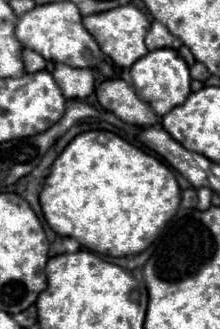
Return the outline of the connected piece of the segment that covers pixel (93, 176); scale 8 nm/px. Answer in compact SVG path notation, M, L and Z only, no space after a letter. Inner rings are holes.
M89 130L73 138L53 162L39 200L47 224L59 236L75 238L91 252L117 258L139 254L157 238L165 224L175 216L181 202L181 190L175 174L159 158L135 148L115 134Z

